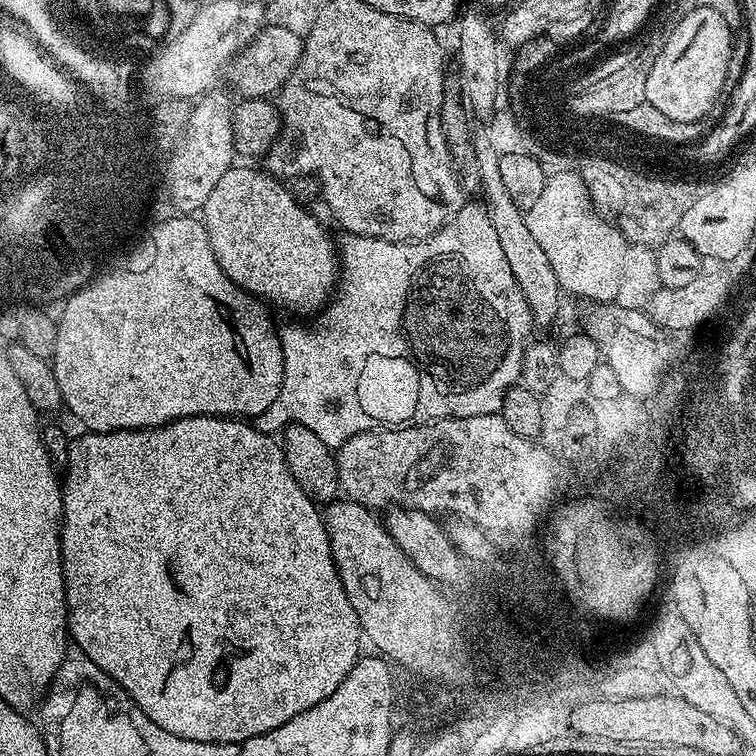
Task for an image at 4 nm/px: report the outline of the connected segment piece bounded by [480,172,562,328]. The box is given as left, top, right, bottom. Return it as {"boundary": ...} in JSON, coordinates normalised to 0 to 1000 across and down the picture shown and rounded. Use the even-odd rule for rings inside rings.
{"boundary":[[[655,228],[640,230],[635,245],[638,255],[640,254],[644,262],[642,262],[643,272],[649,283],[649,292],[653,294],[659,320],[663,321],[664,331],[668,332],[669,347],[673,348],[681,372],[685,373],[696,399],[702,407],[705,425],[710,433],[722,434],[734,423],[741,407],[743,382],[735,362],[733,362],[722,336],[696,299],[692,279],[680,272],[680,267],[676,266],[675,257],[665,245],[664,233]]]}

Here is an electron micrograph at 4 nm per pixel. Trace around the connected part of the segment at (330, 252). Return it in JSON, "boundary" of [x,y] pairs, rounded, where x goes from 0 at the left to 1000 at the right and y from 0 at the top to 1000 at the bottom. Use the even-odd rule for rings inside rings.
{"boundary":[[[328,217],[307,218],[306,222],[299,225],[299,230],[294,230],[294,235],[288,235],[288,246],[283,246],[283,251],[279,251],[278,262],[272,262],[267,276],[267,295],[272,310],[278,315],[278,331],[283,331],[283,341],[294,352],[294,357],[307,373],[329,390],[353,397],[361,403],[365,401],[394,415],[407,415],[410,413],[415,415],[434,399],[446,377],[448,364],[447,331],[443,319],[439,320],[439,315],[427,296],[405,276],[399,275],[380,249],[381,246],[373,238],[357,231],[351,224]]]}

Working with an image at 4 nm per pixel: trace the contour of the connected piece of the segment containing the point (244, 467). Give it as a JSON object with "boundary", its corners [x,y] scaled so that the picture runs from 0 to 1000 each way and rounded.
{"boundary":[[[247,550],[243,554],[217,561],[213,566],[165,566],[161,571],[119,571],[112,570],[94,583],[90,589],[90,612],[82,624],[82,649],[85,652],[85,681],[79,701],[79,738],[85,747],[85,790],[90,798],[90,839],[97,853],[101,852],[111,861],[111,868],[118,873],[123,885],[139,889],[156,907],[181,931],[214,966],[230,971],[235,976],[246,976],[257,981],[283,981],[284,984],[321,983],[331,975],[354,970],[368,960],[376,959],[394,943],[410,939],[415,930],[414,923],[430,926],[452,907],[452,902],[463,892],[463,886],[471,880],[476,860],[474,847],[479,844],[476,820],[471,808],[463,802],[462,791],[451,775],[451,765],[446,758],[444,746],[440,743],[439,724],[435,722],[435,709],[419,665],[407,656],[402,648],[389,636],[389,630],[376,606],[374,589],[365,581],[360,582],[353,573],[340,569],[339,563],[329,557],[288,550]]]}

